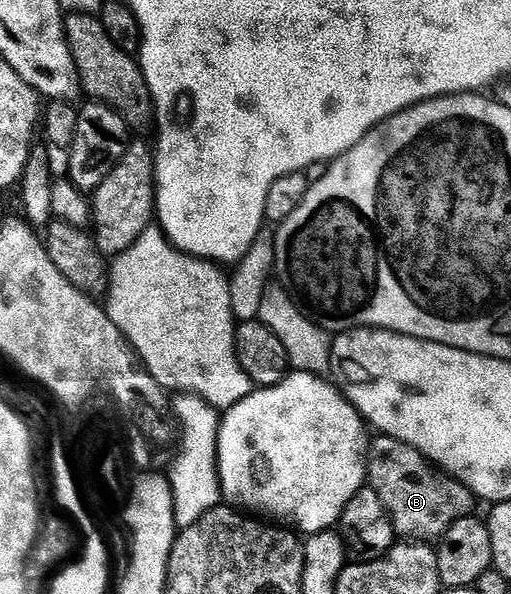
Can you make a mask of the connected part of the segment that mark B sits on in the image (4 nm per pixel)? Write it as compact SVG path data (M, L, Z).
M377 435L367 445L367 485L393 520L398 538L422 543L436 542L459 519L474 512L475 498L466 485L428 461L415 447L393 437Z

